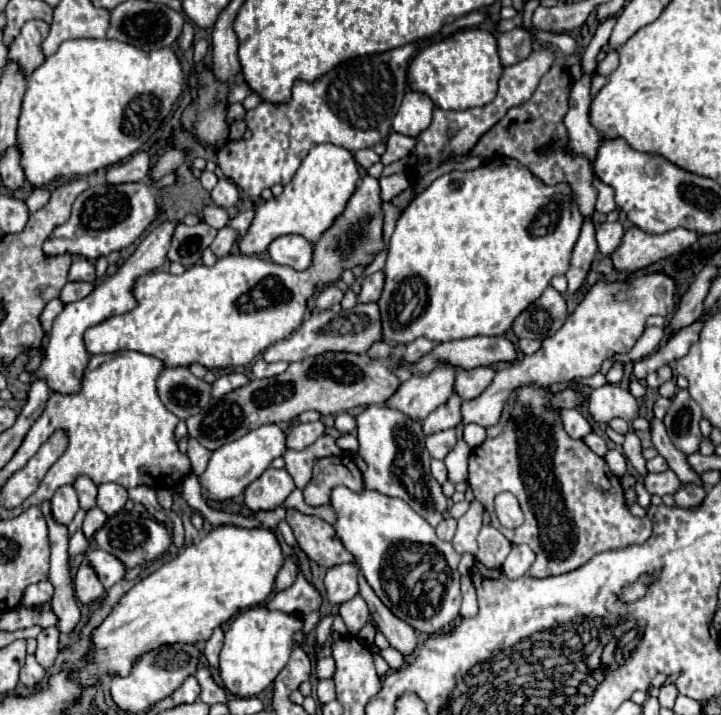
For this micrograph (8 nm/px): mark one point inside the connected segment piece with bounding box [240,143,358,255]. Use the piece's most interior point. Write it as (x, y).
(318, 193)

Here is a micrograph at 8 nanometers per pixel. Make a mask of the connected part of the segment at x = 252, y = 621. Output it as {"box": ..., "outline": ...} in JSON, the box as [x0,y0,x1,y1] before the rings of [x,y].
{"box":[220,607,302,697],"outline":[[[252,607],[242,611],[226,631],[226,641],[220,653],[220,677],[236,697],[256,697],[262,693],[276,675],[286,667],[294,641],[302,641],[302,619],[280,611],[268,611],[264,607]]]}

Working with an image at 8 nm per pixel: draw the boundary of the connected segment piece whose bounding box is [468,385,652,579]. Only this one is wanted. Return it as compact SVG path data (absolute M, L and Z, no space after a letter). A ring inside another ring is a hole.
M534 385L534 401L524 405L516 399L502 433L486 439L470 453L468 483L474 497L490 513L490 523L502 531L510 543L526 543L534 549L536 565L530 567L530 575L538 579L578 569L596 553L644 543L652 533L646 517L638 519L630 515L620 479L606 467L602 457L594 459L598 467L594 467L588 477L588 459L574 459L574 455L570 455L570 447L566 447L570 435L566 435L562 427L560 413L566 407L572 409L582 403L584 395L578 387L550 393ZM502 491L514 493L520 501L526 521L518 529L502 527L494 513L494 497Z

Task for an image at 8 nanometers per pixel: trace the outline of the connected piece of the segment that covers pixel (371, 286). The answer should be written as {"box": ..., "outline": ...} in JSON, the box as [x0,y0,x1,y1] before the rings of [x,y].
{"box":[358,271,384,303],"outline":[[[382,271],[364,277],[364,279],[362,279],[362,289],[360,289],[358,301],[360,301],[360,303],[378,301],[378,299],[380,299],[380,293],[382,293],[382,287],[384,287],[384,273],[382,273]]]}

